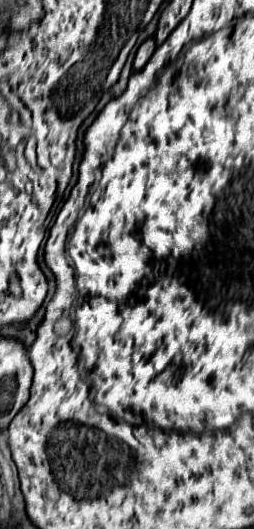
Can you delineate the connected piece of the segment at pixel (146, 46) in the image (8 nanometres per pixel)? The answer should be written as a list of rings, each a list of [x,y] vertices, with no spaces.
[[[148,38],[148,40],[144,40],[144,42],[140,44],[140,48],[136,50],[136,58],[134,58],[134,70],[142,70],[142,68],[144,68],[144,64],[148,62],[148,58],[152,56],[154,48],[156,48],[154,38]]]

